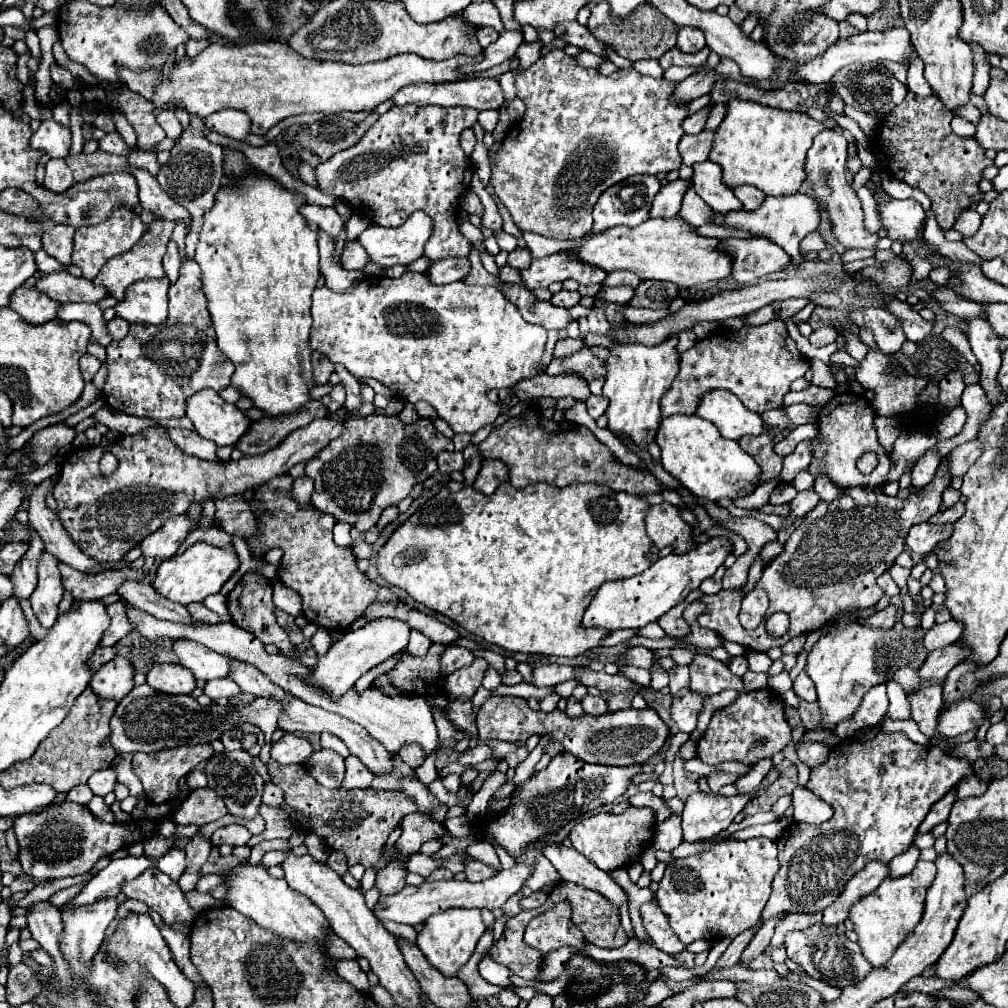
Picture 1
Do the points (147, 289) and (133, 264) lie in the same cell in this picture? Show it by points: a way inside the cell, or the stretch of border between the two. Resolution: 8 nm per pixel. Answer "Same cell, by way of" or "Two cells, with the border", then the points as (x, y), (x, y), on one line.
Two cells, with the border (120, 301), (123, 300), (125, 289), (128, 288), (129, 285), (135, 284), (140, 280), (145, 280), (148, 278), (161, 278), (165, 275)

